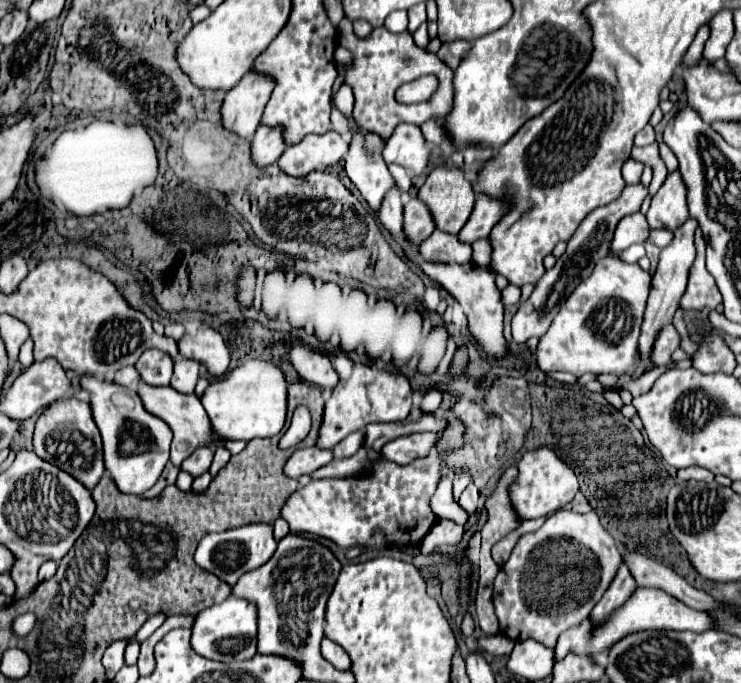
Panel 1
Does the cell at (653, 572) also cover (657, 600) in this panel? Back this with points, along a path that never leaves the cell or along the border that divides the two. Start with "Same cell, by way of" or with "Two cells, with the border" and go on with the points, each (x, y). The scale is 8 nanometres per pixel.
Two cells, with the border (638, 587), (663, 590), (665, 593), (688, 605), (691, 609), (708, 612)

